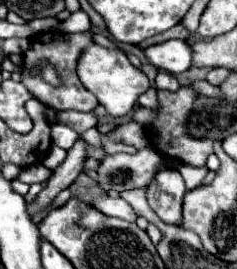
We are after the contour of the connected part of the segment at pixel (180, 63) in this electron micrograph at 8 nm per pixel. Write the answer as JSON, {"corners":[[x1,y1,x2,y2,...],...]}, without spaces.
{"corners":[[168,39,146,49,148,61,168,73,182,73,192,65,192,45,186,39]]}

